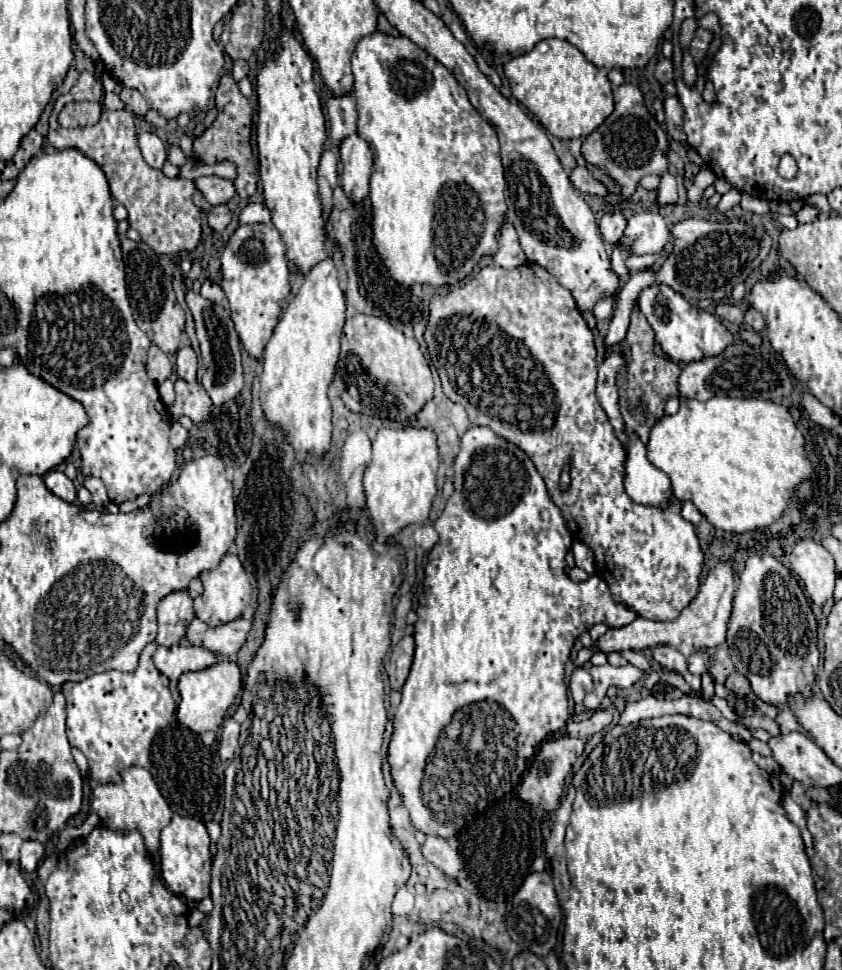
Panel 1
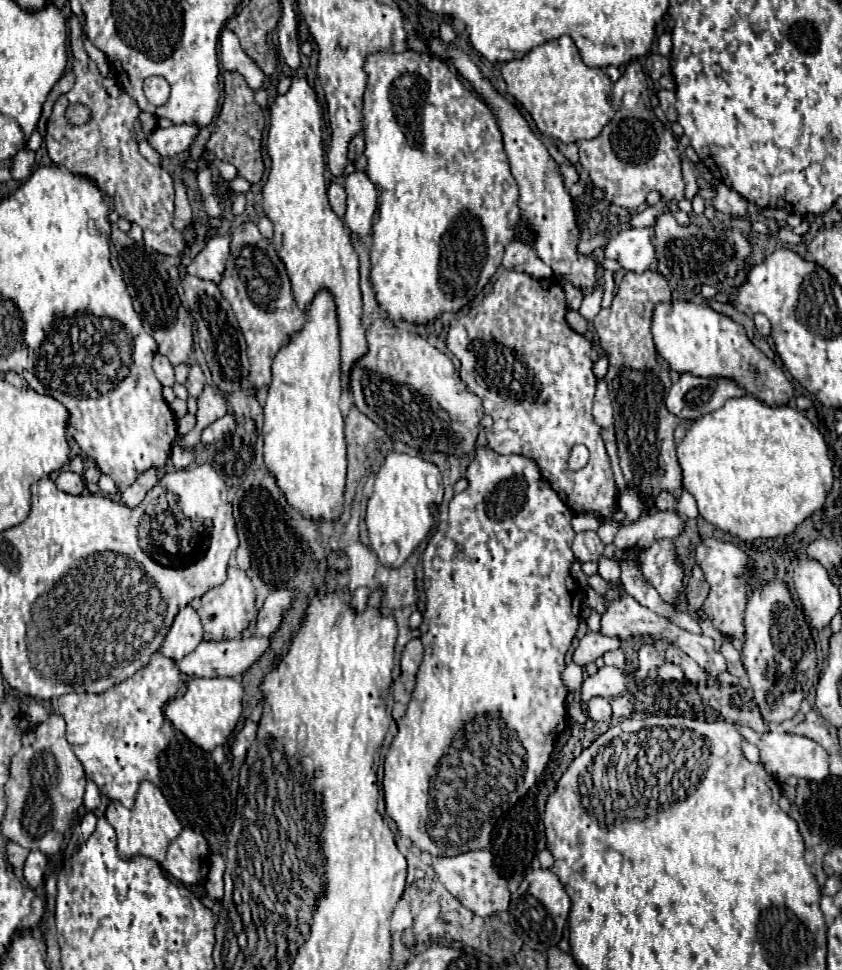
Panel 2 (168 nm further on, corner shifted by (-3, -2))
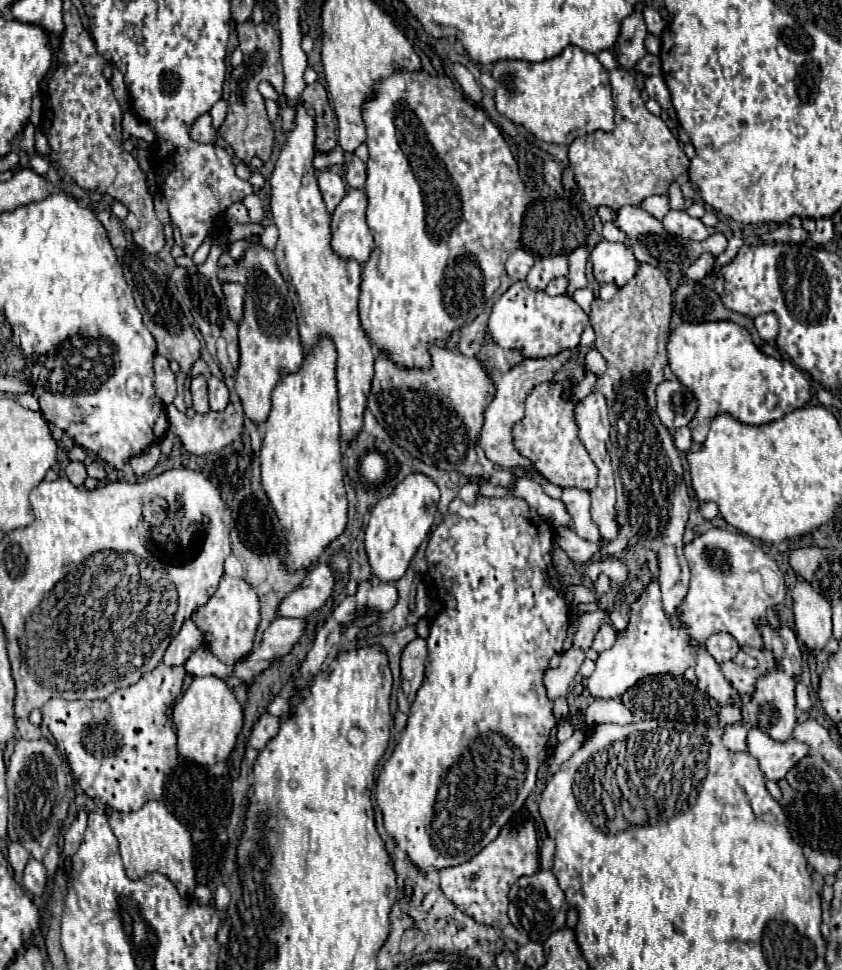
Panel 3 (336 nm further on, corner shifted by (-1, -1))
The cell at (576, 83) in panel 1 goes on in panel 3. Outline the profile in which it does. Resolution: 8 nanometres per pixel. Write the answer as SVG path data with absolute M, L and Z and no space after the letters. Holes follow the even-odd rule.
M568 46L562 54L544 62L498 60L492 76L496 80L498 112L522 124L544 142L572 144L578 136L596 130L614 130L614 102L608 72L594 54L578 46Z

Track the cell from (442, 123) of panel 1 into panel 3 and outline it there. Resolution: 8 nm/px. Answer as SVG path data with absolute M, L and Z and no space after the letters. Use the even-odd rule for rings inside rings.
M394 68L394 72L388 78L382 78L370 86L368 98L362 104L362 118L366 124L366 146L370 152L370 158L366 162L368 180L364 186L368 194L366 218L374 236L374 250L362 270L362 292L360 292L360 304L358 304L360 320L366 334L394 362L398 362L400 366L428 368L430 366L428 344L434 340L446 340L452 334L452 330L472 322L480 312L484 312L486 302L492 298L494 290L500 286L500 274L504 272L506 258L516 248L520 248L520 226L522 226L522 216L526 212L526 204L530 202L530 196L518 174L516 160L500 128L486 116L482 108L470 102L448 76L430 76L424 70L408 72L404 68Z

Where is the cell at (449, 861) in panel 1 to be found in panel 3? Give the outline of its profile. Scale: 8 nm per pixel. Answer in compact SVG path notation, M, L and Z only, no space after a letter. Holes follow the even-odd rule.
M524 822L518 830L512 828L504 828L496 840L492 840L482 852L478 852L474 858L470 858L468 862L460 864L460 866L450 866L450 868L442 868L438 870L440 874L440 888L442 892L468 916L472 916L476 922L482 922L486 926L498 926L504 928L510 920L506 916L508 910L508 890L510 886L520 878L520 876L528 876L534 874L538 870L538 836L536 836L536 828L532 822Z

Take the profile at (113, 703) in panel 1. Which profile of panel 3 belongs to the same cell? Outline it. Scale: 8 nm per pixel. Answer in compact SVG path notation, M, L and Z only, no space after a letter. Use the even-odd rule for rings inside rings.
M158 664L136 684L118 688L106 700L52 698L42 708L44 722L56 746L64 752L74 780L94 800L120 810L140 810L146 798L162 798L164 778L176 764L176 732L170 722L170 706L182 694L184 666Z

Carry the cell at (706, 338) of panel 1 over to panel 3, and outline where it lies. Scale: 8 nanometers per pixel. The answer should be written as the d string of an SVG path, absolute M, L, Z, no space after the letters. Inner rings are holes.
M682 322L670 330L666 352L668 366L700 404L694 422L690 422L696 444L702 444L712 418L720 412L728 412L744 424L766 424L802 408L812 398L810 382L794 364L762 354L754 346L750 332L734 322Z

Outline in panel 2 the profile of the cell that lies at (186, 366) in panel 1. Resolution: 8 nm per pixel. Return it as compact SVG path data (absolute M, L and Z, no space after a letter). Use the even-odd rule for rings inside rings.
M192 365L190 367L190 375L188 375L188 379L186 379L186 387L188 387L188 393L190 393L190 397L194 397L194 399L198 399L200 397L200 391L204 389L204 383L206 383L206 379L204 379L204 373L202 373L202 369L198 367L198 365Z

